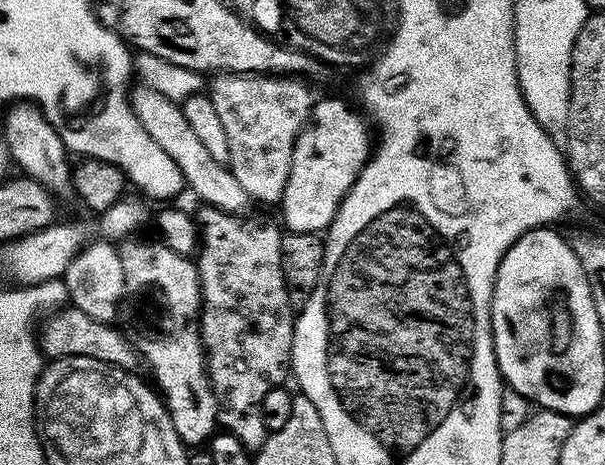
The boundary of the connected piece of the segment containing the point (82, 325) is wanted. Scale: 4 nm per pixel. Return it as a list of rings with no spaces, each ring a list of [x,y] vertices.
[[[62,307],[51,312],[41,322],[40,332],[37,334],[38,347],[42,351],[43,358],[46,359],[87,357],[88,359],[100,359],[100,363],[108,363],[112,367],[137,370],[137,365],[140,365],[137,349],[134,348],[129,336],[123,330],[121,333],[120,330],[113,329],[114,327],[113,324],[97,321],[90,315],[84,315],[84,311],[79,309]]]

